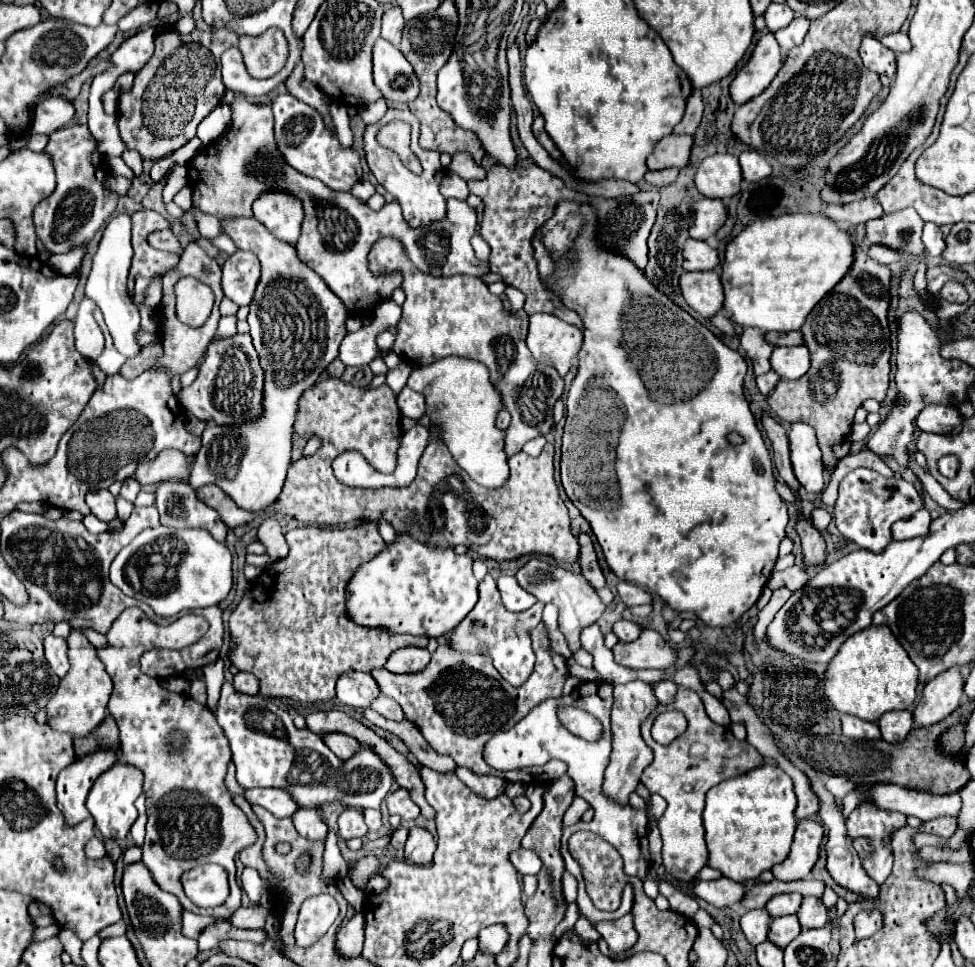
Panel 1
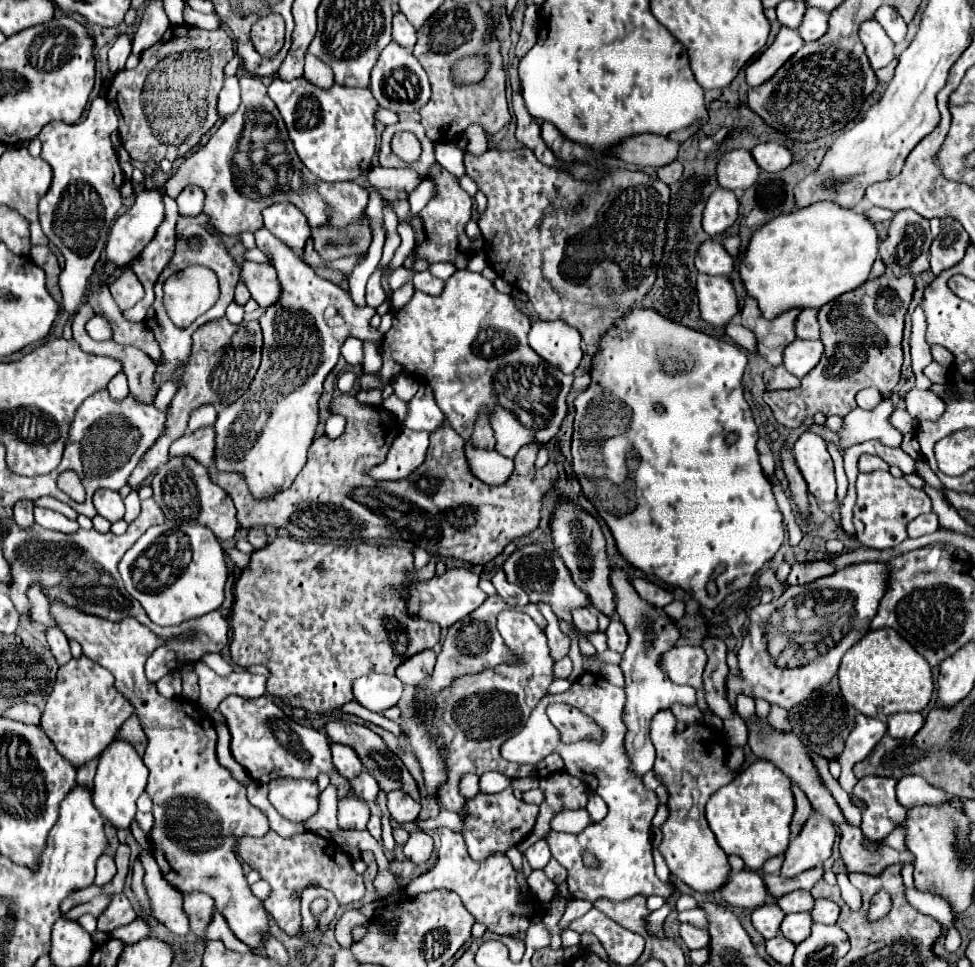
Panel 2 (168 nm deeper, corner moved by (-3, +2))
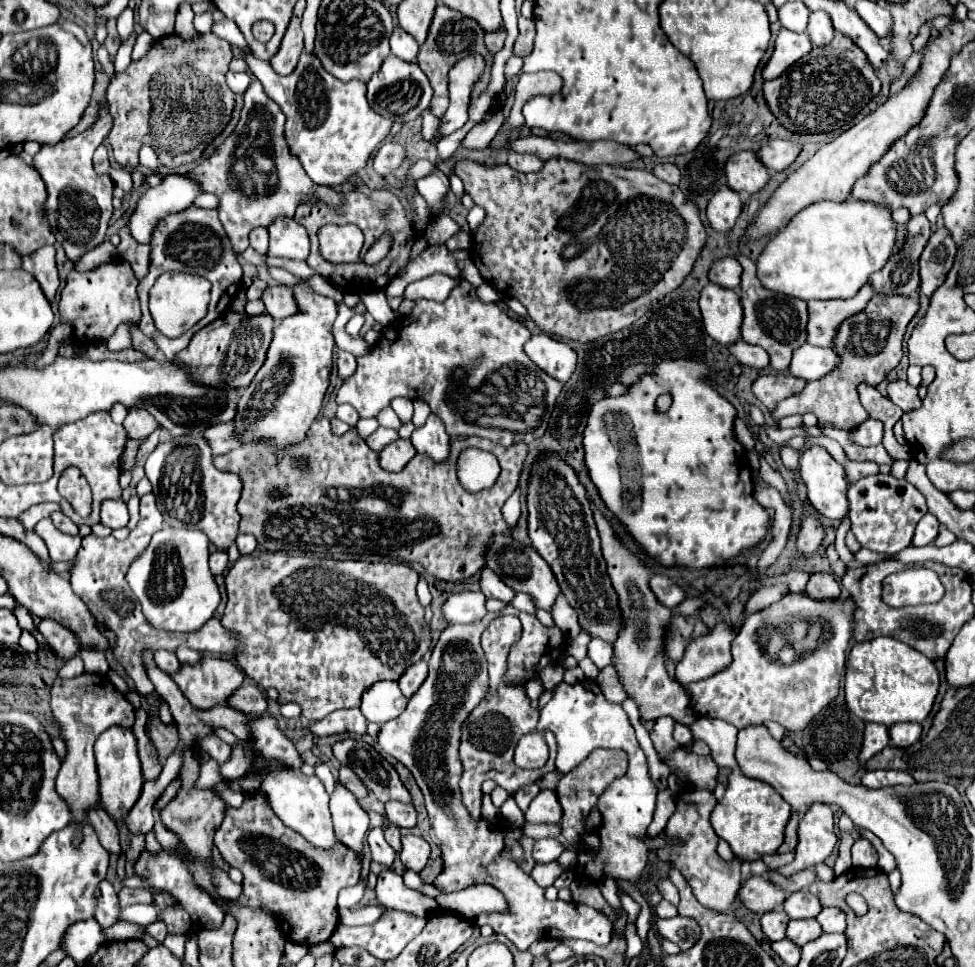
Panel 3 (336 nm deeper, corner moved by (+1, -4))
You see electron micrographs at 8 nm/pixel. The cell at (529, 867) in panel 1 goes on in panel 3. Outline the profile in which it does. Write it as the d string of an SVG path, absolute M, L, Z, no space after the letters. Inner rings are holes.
M538 838L534 844L532 856L536 862L546 864L546 862L556 860L562 852L564 852L564 844L558 838Z

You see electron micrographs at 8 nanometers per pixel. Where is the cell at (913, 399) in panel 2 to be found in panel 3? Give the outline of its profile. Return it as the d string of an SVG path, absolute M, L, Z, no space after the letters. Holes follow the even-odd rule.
M894 380L886 386L886 392L888 392L888 398L900 406L904 412L908 410L914 410L922 404L922 400L918 398L918 390L914 386L910 386L906 380Z

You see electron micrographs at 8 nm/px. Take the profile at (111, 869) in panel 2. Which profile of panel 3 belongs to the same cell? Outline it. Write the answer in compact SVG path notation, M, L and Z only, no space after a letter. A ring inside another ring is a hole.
M102 880L100 886L96 888L96 898L98 898L98 906L96 906L96 920L100 922L100 926L108 928L118 920L120 914L120 906L118 906L118 894L112 888L110 882Z

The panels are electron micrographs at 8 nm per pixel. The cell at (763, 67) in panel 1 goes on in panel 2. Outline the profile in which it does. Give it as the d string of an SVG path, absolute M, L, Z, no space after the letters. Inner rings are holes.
M782 26L774 42L746 68L748 86L760 86L770 80L770 76L776 74L792 58L792 54L798 52L802 44L804 42L796 30Z

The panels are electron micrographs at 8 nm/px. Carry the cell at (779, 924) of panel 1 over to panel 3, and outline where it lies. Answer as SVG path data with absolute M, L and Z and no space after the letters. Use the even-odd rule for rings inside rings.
M790 920L788 924L788 938L796 946L804 946L812 940L816 940L822 934L822 928L818 920Z

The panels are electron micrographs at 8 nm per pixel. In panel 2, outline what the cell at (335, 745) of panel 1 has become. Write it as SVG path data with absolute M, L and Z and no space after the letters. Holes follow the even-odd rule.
M332 744L332 758L334 758L334 764L336 764L338 772L344 778L354 778L364 770L356 752L352 752L352 748L348 748L344 744Z

